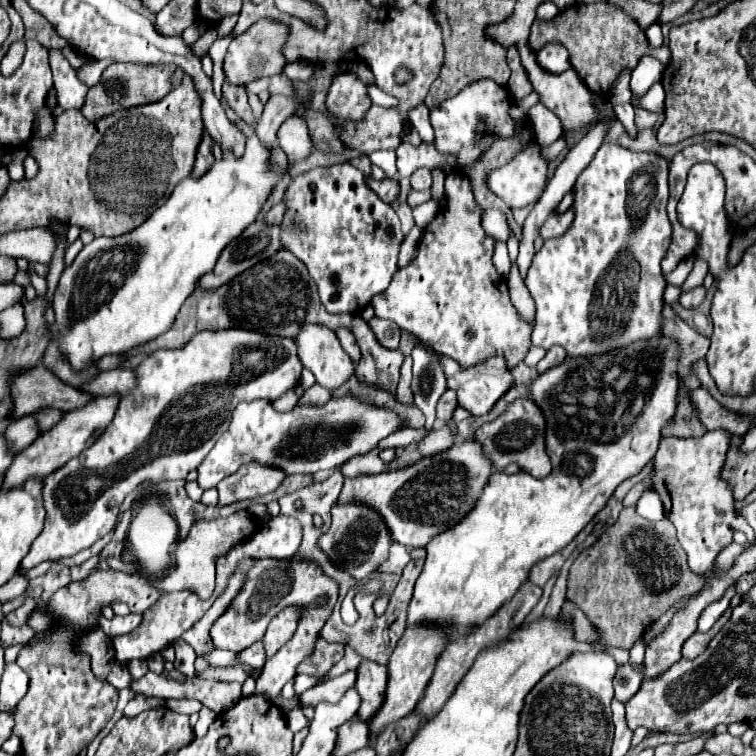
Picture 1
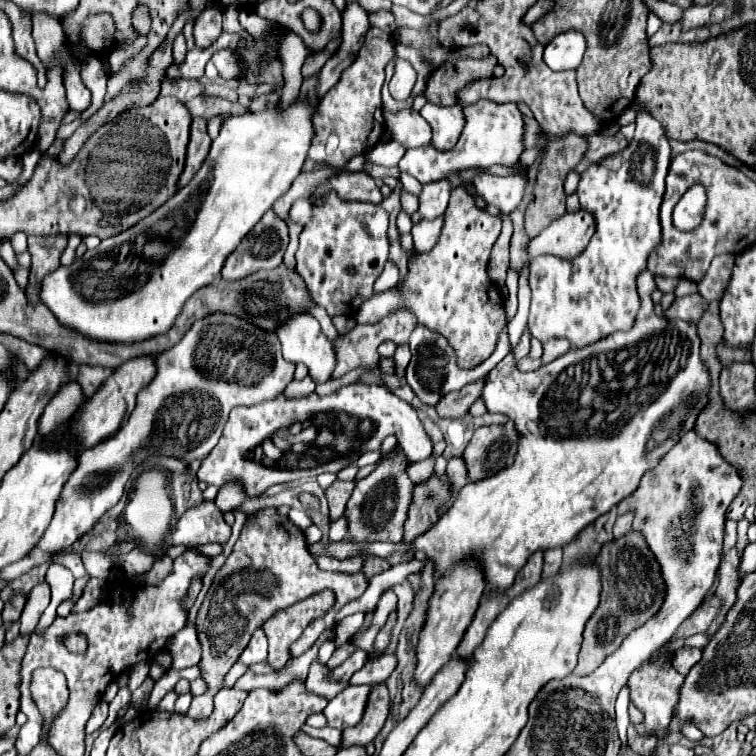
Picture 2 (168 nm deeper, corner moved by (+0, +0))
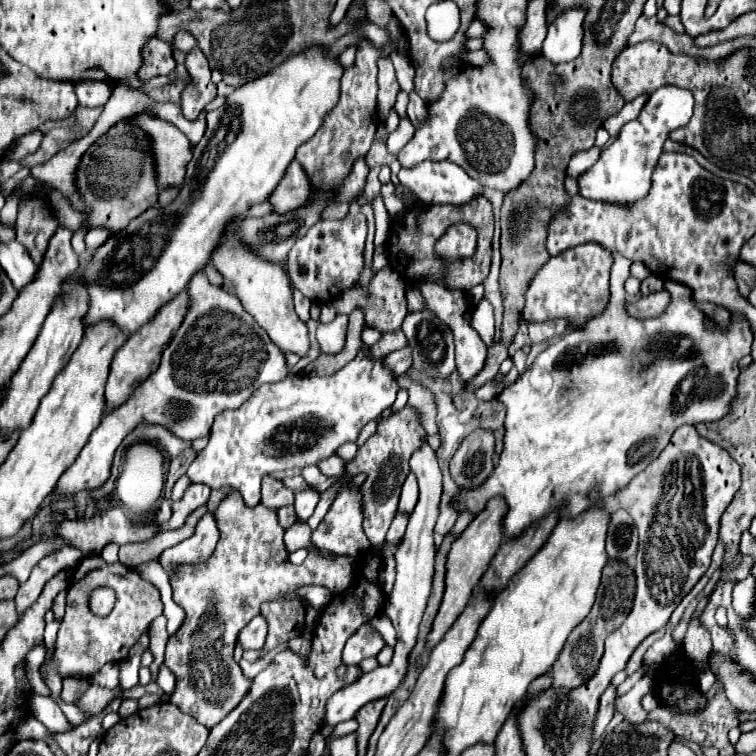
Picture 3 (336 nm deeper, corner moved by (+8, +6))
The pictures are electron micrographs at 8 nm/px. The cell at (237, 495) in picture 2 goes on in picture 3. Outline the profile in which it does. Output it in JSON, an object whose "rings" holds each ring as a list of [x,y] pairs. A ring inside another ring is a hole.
{"rings":[[[203,504],[201,508],[197,508],[195,512],[189,514],[189,518],[185,520],[185,524],[179,528],[179,530],[169,530],[169,532],[163,532],[159,536],[155,536],[153,540],[147,540],[147,542],[139,542],[139,544],[123,544],[121,550],[119,550],[119,562],[131,566],[131,568],[137,568],[139,564],[143,562],[149,562],[153,558],[159,558],[159,554],[165,550],[165,548],[171,548],[179,542],[183,542],[185,538],[189,538],[195,530],[195,524],[201,520],[201,516],[207,512],[207,504]]]}

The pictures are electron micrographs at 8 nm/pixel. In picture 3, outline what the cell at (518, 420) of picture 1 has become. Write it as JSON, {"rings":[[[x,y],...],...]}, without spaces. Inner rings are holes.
{"rings":[[[485,428],[473,430],[461,442],[459,450],[451,458],[451,476],[457,482],[457,486],[459,488],[475,488],[475,486],[479,486],[493,472],[493,462],[491,462],[493,452],[495,452],[495,436],[493,436],[493,430],[485,430]]]}

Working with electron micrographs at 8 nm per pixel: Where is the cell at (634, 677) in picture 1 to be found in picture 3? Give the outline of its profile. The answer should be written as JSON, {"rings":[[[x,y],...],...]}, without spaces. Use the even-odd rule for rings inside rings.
{"rings":[[[645,676],[645,678],[641,678],[627,694],[623,694],[623,696],[617,698],[617,710],[625,716],[627,722],[631,722],[631,724],[641,724],[641,722],[645,722],[647,712],[645,712],[641,700],[643,700],[645,694],[653,692],[653,688],[655,688],[653,678]]]}

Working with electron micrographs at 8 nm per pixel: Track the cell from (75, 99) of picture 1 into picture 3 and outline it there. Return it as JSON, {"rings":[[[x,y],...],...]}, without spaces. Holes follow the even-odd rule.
{"rings":[[[83,80],[83,82],[75,82],[73,86],[75,86],[75,94],[79,98],[79,106],[85,106],[85,108],[103,106],[113,92],[111,84],[97,82],[97,80]]]}

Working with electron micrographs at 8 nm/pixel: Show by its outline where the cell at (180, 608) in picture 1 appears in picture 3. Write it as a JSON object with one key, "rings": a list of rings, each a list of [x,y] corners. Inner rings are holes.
{"rings":[[[101,556],[83,558],[81,564],[73,572],[73,580],[67,594],[65,618],[57,634],[53,661],[57,663],[57,670],[61,678],[69,676],[91,676],[99,672],[107,662],[121,662],[129,656],[133,644],[139,642],[143,632],[149,630],[151,622],[163,612],[163,602],[159,598],[159,590],[149,582],[143,580],[133,568],[127,568],[121,562],[107,564]],[[99,586],[111,586],[115,590],[117,602],[111,614],[95,616],[89,610],[89,596]]]}

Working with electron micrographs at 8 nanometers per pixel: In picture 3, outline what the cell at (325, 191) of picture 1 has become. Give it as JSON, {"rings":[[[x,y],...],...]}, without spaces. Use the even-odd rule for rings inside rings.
{"rings":[[[349,212],[343,220],[317,222],[305,236],[301,236],[289,252],[287,270],[291,282],[307,296],[311,302],[329,304],[335,302],[345,290],[359,282],[363,272],[363,250],[367,240],[367,218],[363,214],[355,216]]]}

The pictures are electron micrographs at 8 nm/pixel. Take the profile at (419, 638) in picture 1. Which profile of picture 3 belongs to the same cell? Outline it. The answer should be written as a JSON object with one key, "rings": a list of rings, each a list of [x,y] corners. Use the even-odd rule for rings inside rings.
{"rings":[[[491,500],[491,504],[487,504],[487,512],[481,512],[465,530],[463,534],[453,542],[445,568],[445,592],[443,592],[443,600],[439,606],[439,612],[433,620],[431,632],[427,636],[427,648],[433,648],[441,642],[441,638],[445,636],[445,632],[455,624],[455,620],[461,616],[461,612],[467,608],[471,592],[475,588],[475,584],[481,580],[483,572],[487,570],[487,564],[491,562],[491,556],[495,556],[501,540],[503,540],[503,528],[499,528],[499,520],[503,520],[503,504],[499,504],[499,500]]]}

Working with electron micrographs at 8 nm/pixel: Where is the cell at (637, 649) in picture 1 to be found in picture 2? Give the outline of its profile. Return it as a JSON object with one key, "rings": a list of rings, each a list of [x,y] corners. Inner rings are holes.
{"rings":[[[625,685],[619,692],[615,703],[615,726],[622,748],[627,747],[627,728],[630,725],[629,703],[629,688]]]}

